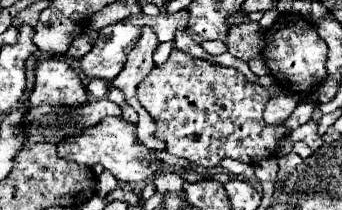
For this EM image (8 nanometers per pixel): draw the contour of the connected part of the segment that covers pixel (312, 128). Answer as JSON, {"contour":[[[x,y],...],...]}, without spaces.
{"contour":[[[308,120],[306,124],[302,124],[300,128],[296,128],[292,134],[290,134],[292,142],[296,140],[312,140],[312,151],[317,150],[317,140],[322,140],[318,134],[316,134],[316,122],[314,120]]]}

